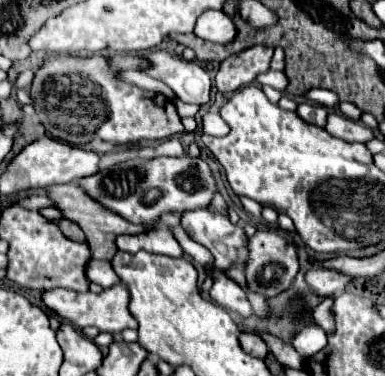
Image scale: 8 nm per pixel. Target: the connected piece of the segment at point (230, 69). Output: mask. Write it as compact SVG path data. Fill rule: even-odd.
M251 46L235 56L229 56L221 62L215 76L215 86L219 92L235 92L245 84L251 84L257 74L267 72L273 58L273 48L269 46Z

